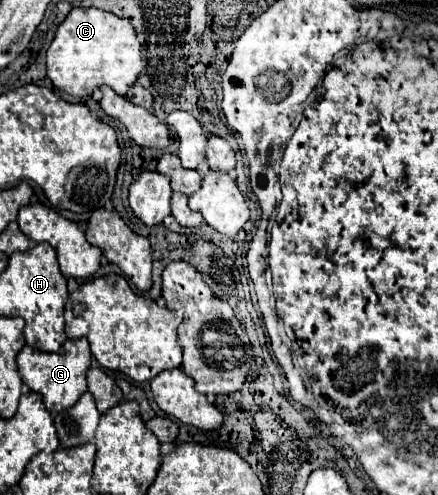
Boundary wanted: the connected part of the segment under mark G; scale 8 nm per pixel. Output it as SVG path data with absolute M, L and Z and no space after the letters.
M86 338L78 340L66 340L60 352L40 352L36 348L24 346L22 352L16 358L18 372L22 382L32 390L38 392L44 398L46 410L50 414L58 414L60 410L66 410L78 402L78 398L86 392L86 370L92 362L92 352Z

